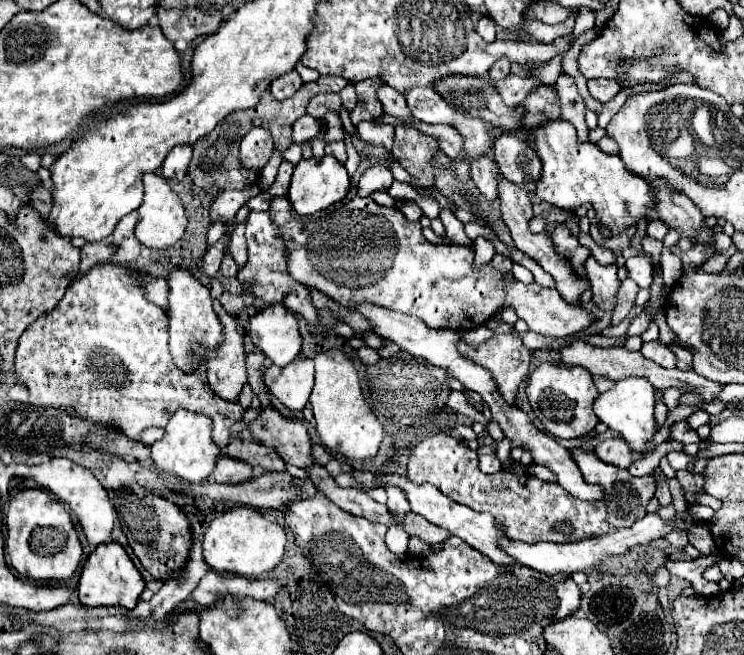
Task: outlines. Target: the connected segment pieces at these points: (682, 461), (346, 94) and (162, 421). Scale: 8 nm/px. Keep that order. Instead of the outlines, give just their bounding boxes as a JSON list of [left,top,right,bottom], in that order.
[[667,452,691,470],[339,84,357,112],[15,264,245,450]]

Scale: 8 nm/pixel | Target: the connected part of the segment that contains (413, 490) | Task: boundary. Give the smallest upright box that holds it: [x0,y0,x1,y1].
[353,470,517,568]

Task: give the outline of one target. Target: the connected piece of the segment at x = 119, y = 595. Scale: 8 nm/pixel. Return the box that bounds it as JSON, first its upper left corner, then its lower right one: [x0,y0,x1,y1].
[77,542,145,610]

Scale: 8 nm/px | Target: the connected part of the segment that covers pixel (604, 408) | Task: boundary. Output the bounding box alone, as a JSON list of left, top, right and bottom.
[593,378,659,458]

